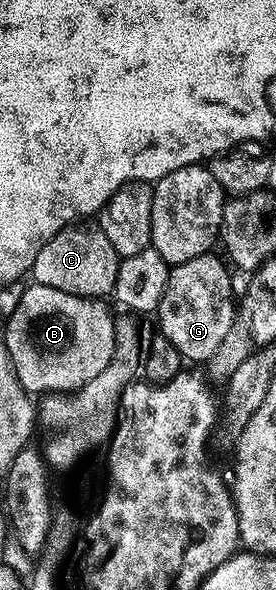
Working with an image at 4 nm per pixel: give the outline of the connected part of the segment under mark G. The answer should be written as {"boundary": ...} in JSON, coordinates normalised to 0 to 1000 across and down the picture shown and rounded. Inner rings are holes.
{"boundary":[[[725,432],[638,447],[612,461],[605,490],[591,490],[591,503],[562,529],[562,539],[583,546],[580,566],[598,568],[605,578],[649,592],[659,610],[681,614],[685,608],[699,615],[768,610],[779,592],[808,585],[808,575],[862,539],[859,520],[844,515],[833,454],[819,441],[790,432]]]}

